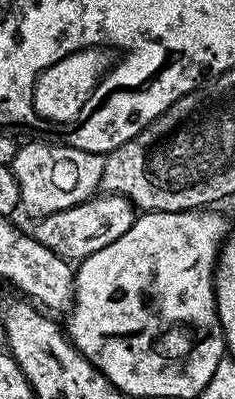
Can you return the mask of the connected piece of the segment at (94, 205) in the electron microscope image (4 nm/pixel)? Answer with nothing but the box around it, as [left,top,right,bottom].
[30,193,138,263]

